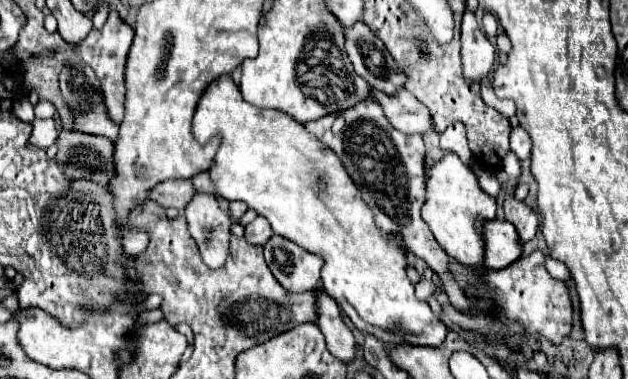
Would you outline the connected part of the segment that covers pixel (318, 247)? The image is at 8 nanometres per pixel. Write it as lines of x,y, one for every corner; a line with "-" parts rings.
225,74
215,78
201,94
193,114
193,138
199,144
209,144
215,136
221,140
213,164
209,168
215,194
225,200
245,202
247,208
267,218
273,232
295,242
307,252
325,258
321,268
323,290
343,308
351,322
367,334
377,336
381,342
407,342
415,346
441,346
447,336
447,326
431,312
427,302
417,300
415,286
405,274
403,252
377,230
371,210
361,198
351,176
341,160
325,144
319,144
307,128
293,116
279,110
255,108
243,100
235,80

